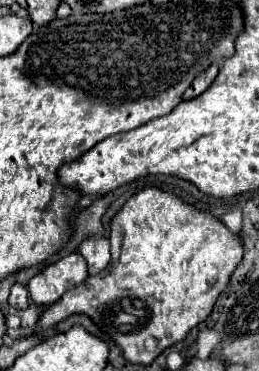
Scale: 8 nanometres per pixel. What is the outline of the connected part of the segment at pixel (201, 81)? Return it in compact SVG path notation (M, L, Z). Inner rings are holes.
M213 63L213 67L207 67L201 75L197 75L197 79L193 79L193 83L189 85L189 89L185 91L183 99L193 99L193 97L197 97L199 93L203 93L203 91L213 83L213 79L217 77L217 71L219 71L219 65Z

